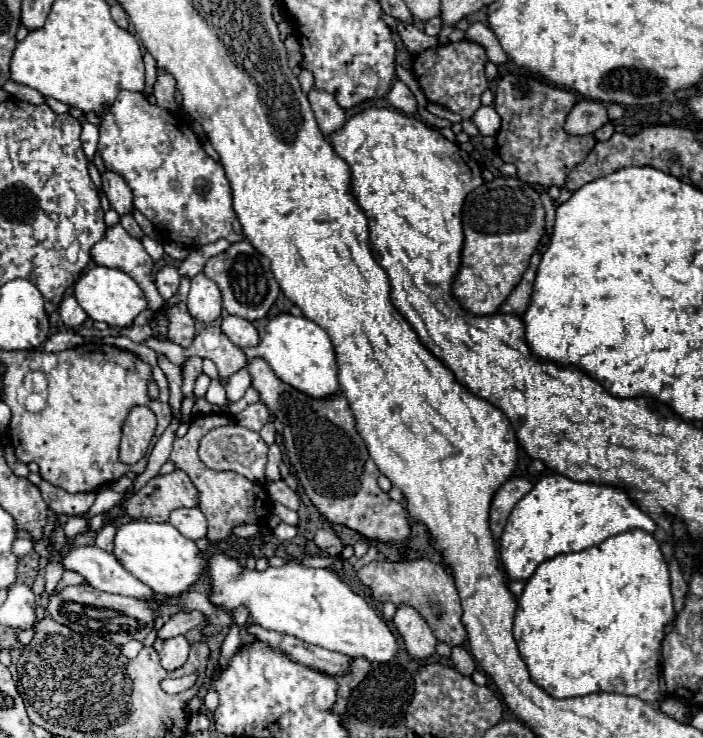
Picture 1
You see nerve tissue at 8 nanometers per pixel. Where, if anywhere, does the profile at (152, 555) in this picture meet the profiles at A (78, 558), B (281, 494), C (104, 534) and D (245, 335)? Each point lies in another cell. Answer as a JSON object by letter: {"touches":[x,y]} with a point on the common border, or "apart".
{"A":{"touches":[133,574]},"B":"apart","C":{"touches":[113,539]},"D":"apart"}

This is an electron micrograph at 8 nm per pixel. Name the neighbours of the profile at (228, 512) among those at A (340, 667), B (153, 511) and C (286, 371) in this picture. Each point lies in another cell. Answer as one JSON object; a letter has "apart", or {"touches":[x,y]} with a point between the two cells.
{"A":"apart","B":{"touches":[191,482]},"C":"apart"}

